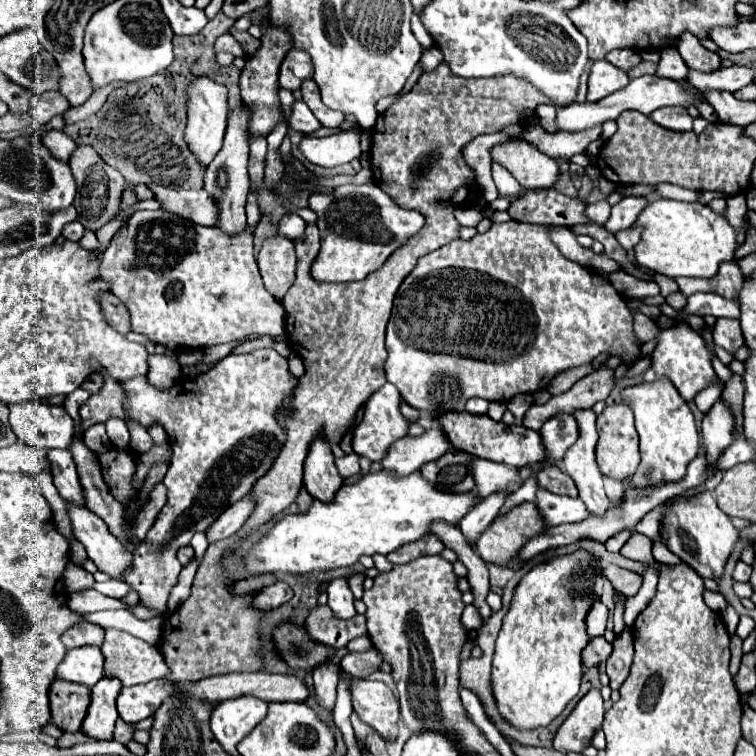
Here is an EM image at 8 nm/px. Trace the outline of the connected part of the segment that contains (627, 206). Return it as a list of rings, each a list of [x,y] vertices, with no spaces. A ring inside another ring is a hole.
[[[623,197],[617,205],[613,205],[611,209],[611,217],[609,221],[603,225],[609,233],[617,233],[619,229],[625,229],[625,227],[631,227],[639,213],[645,209],[649,201],[645,197]]]

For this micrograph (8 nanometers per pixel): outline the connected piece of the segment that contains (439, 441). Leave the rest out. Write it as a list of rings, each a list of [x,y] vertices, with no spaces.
[[[433,427],[419,437],[407,435],[401,441],[393,443],[393,449],[389,449],[385,459],[381,459],[381,467],[397,475],[409,475],[421,469],[421,465],[445,455],[449,447],[451,441],[445,431]]]

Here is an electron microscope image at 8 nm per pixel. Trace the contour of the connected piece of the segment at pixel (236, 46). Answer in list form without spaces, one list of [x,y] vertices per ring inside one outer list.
[[[223,33],[223,35],[215,41],[215,51],[217,51],[217,53],[219,53],[219,51],[229,51],[229,53],[233,53],[235,57],[243,57],[243,55],[245,55],[241,43],[237,43],[231,33]]]

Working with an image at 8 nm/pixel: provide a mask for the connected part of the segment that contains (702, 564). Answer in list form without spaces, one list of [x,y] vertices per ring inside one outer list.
[[[703,491],[691,499],[675,497],[673,505],[667,509],[661,525],[669,525],[667,547],[683,563],[691,565],[703,579],[721,579],[725,563],[739,541],[739,531],[733,527],[731,519],[717,507],[717,501],[709,491]]]

